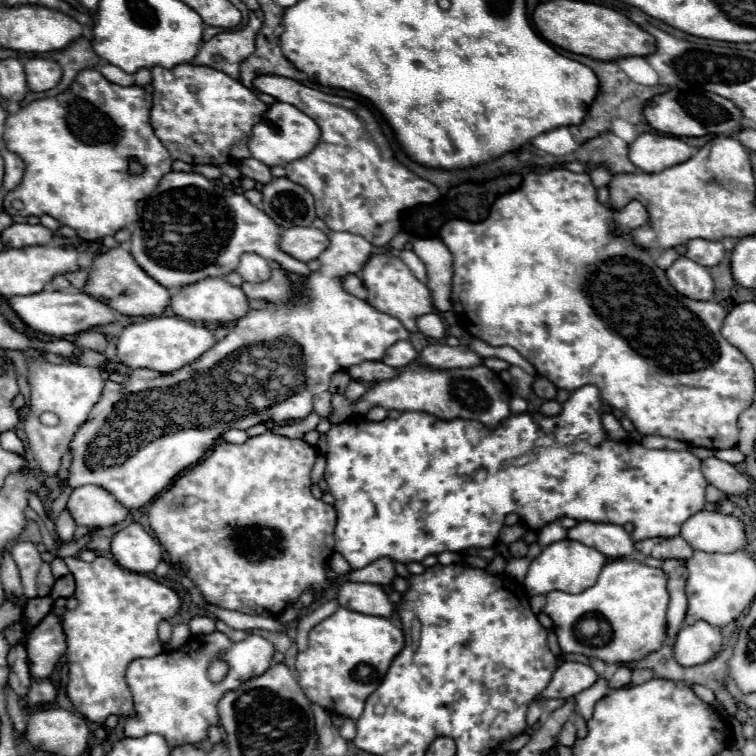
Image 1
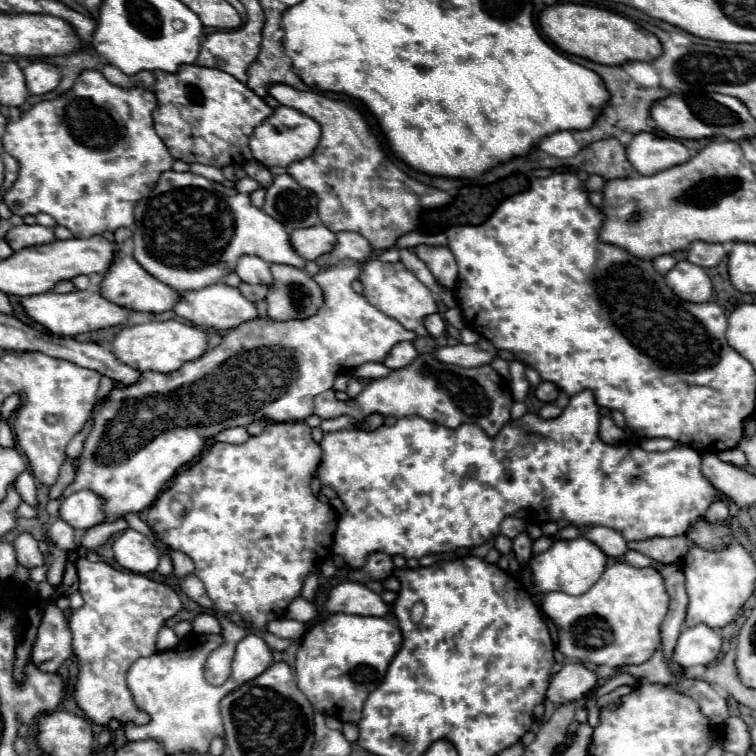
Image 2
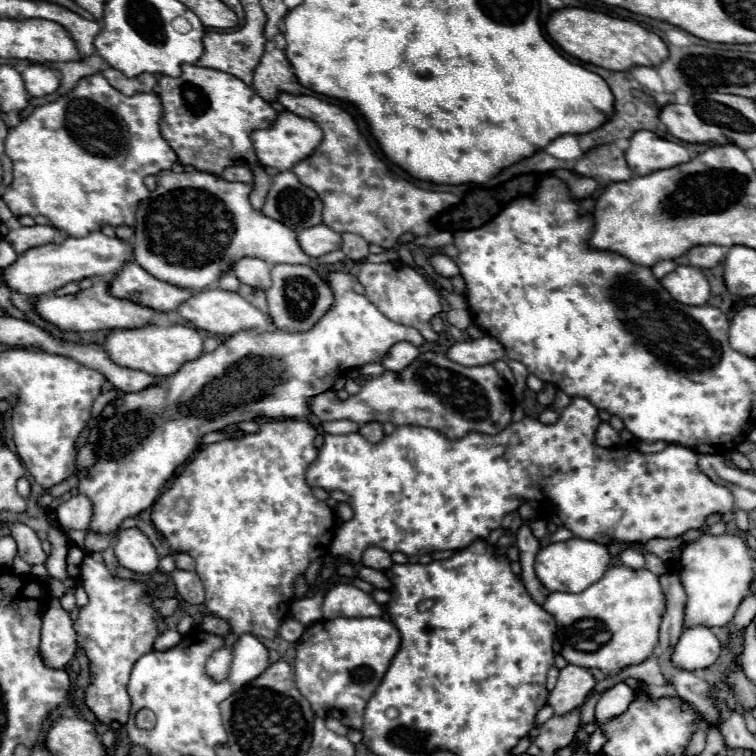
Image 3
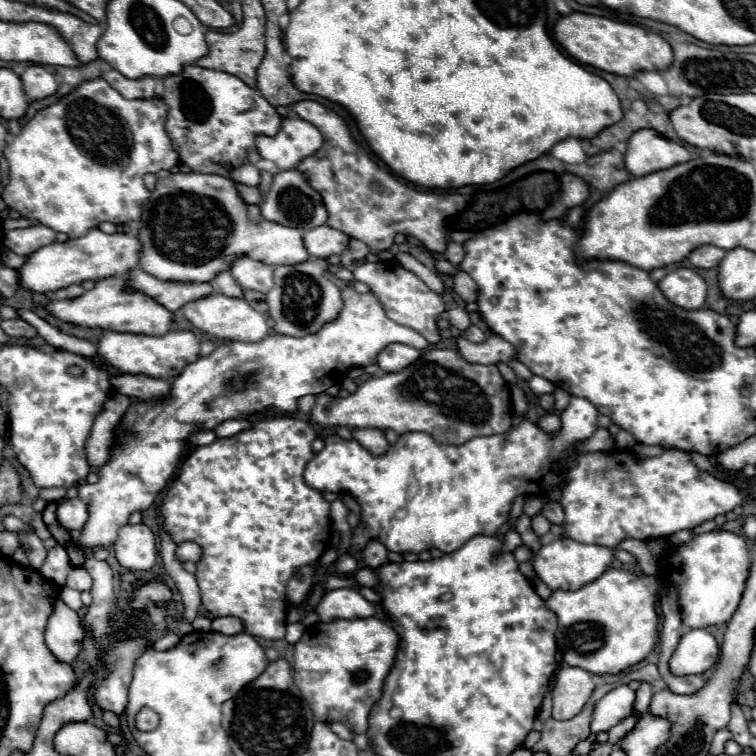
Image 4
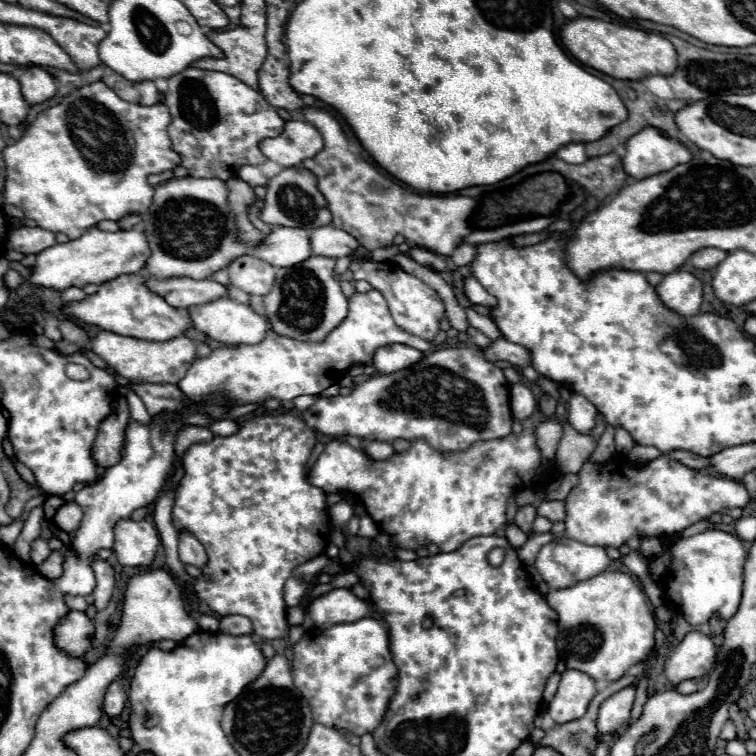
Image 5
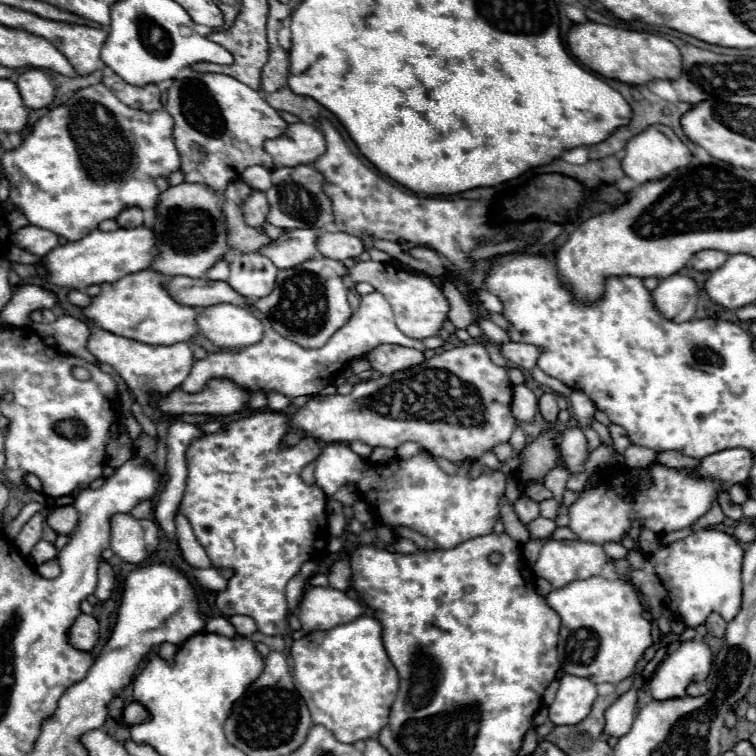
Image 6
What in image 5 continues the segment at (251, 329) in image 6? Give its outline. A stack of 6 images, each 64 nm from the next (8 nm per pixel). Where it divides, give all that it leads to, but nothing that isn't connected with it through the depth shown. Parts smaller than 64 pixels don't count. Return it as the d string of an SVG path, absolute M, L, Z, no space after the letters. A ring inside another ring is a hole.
M220 298L212 304L202 304L196 308L188 308L194 328L204 332L208 338L224 344L224 346L240 346L240 344L258 344L264 338L268 322L264 316L256 314L250 306L240 304L232 298Z

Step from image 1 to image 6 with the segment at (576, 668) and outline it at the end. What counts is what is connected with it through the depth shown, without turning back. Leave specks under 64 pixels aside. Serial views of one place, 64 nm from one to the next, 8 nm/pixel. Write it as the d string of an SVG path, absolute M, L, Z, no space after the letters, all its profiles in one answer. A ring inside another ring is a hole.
M568 674L562 676L556 698L548 708L550 720L556 726L578 724L592 710L596 696L598 696L596 684L592 684L590 680L584 680L578 676L568 676Z

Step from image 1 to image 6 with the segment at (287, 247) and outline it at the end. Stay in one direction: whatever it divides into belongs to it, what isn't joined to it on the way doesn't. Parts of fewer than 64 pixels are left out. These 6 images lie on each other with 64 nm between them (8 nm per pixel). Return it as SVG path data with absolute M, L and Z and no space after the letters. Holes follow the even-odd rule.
M322 232L318 240L318 250L326 258L346 260L360 256L366 250L366 244L358 236L346 232Z

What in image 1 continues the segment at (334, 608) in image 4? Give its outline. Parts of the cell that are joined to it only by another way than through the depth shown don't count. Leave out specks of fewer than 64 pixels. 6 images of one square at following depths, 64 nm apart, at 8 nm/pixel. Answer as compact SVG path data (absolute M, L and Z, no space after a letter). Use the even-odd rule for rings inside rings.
M346 582L340 586L336 600L342 608L348 608L360 614L388 618L394 612L394 604L388 600L386 592L376 584Z

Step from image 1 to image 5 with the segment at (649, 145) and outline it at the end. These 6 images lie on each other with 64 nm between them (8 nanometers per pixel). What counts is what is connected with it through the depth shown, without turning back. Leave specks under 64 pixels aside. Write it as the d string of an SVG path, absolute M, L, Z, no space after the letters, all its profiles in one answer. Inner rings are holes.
M644 128L626 142L626 156L622 158L624 170L634 180L668 172L678 164L692 160L690 150L676 138L658 128Z

